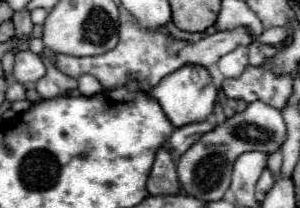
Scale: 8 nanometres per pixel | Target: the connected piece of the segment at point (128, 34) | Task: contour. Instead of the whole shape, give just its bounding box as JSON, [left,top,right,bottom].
[54,23,252,91]

